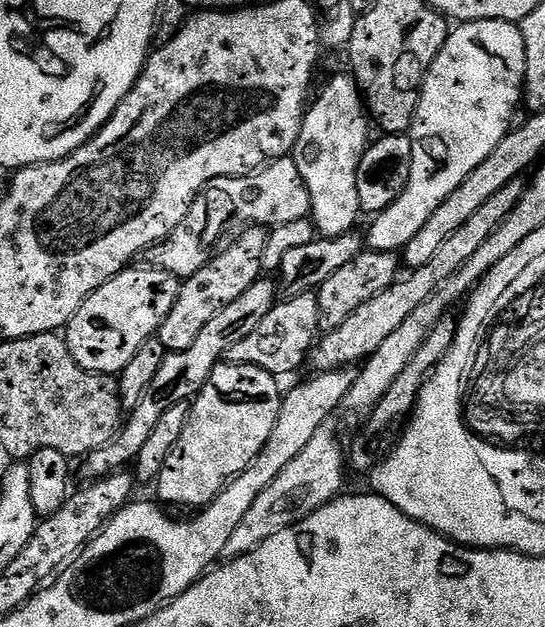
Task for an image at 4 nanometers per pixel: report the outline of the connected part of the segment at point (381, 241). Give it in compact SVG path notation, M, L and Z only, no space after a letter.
M465 21L456 24L447 34L447 41L441 51L433 59L423 88L419 90L419 102L415 108L415 122L411 124L409 136L413 147L413 163L409 183L405 191L383 213L374 214L371 226L365 232L365 245L368 250L379 252L402 251L409 239L425 227L425 223L433 216L433 211L469 179L469 175L485 159L489 159L489 151L505 139L512 128L511 116L515 108L521 105L525 97L525 39L523 30L513 21Z

